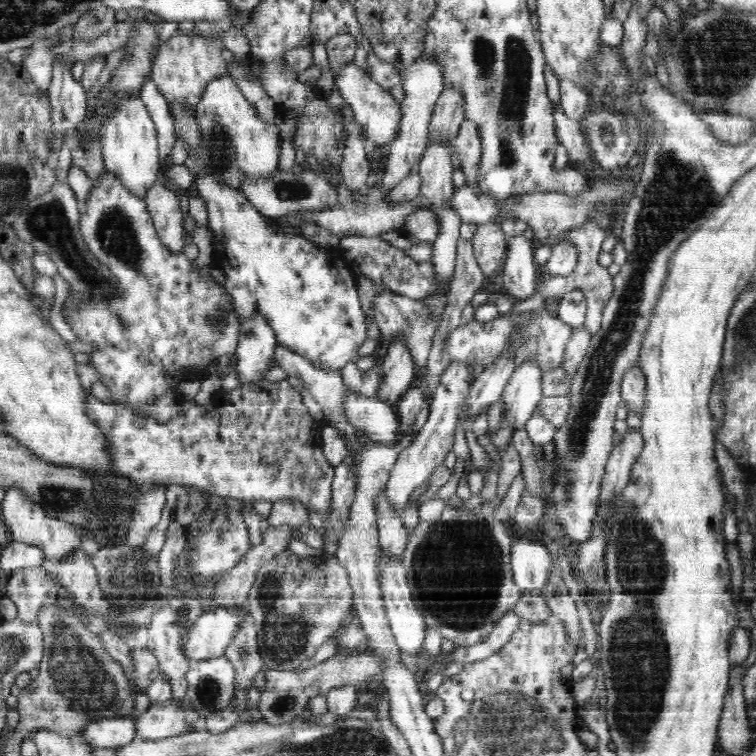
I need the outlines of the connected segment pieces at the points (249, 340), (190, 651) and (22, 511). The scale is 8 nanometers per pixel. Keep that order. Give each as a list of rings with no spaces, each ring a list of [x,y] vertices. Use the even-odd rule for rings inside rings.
[[[258,315],[241,324],[238,341],[235,372],[239,374],[240,384],[254,384],[262,380],[264,372],[276,362],[274,352],[278,340],[270,323]]]
[[[218,607],[198,616],[182,634],[182,653],[188,660],[224,656],[244,620],[238,607]]]
[[[15,488],[5,490],[1,518],[7,525],[10,540],[31,544],[42,549],[45,558],[61,561],[66,558],[66,552],[77,552],[80,549],[80,536],[76,536],[74,525],[50,516],[45,508]]]

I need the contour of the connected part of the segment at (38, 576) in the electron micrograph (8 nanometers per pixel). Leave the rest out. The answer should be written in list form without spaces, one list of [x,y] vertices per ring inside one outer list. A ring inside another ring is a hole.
[[[42,566],[19,568],[9,572],[5,596],[16,605],[17,617],[31,623],[44,606],[57,602],[56,583]]]

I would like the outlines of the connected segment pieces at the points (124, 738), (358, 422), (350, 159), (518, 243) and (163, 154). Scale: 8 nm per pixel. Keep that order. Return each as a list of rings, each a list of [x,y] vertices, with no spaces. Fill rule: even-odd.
[[[134,717],[100,719],[84,724],[84,742],[98,748],[120,748],[139,739]]]
[[[345,392],[343,415],[350,424],[360,428],[370,438],[384,445],[393,445],[400,440],[400,420],[394,406],[368,398],[360,393]]]
[[[345,122],[346,146],[344,156],[340,162],[341,178],[346,188],[355,194],[368,194],[368,174],[370,174],[370,162],[366,158],[366,150],[362,140],[363,133],[360,124]]]
[[[522,236],[508,239],[506,260],[500,268],[507,295],[515,301],[526,300],[537,292],[539,268],[534,264],[532,240]]]
[[[146,81],[145,85],[142,85],[142,90],[146,90],[146,93],[140,97],[144,101],[150,117],[152,117],[155,124],[159,144],[160,164],[161,168],[165,169],[167,166],[172,165],[169,160],[169,152],[177,140],[169,104],[166,101],[166,97],[158,92],[154,81]]]

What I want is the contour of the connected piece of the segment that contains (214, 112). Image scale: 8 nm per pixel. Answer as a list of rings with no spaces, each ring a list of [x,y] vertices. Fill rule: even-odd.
[[[232,77],[213,78],[212,82],[206,85],[205,93],[202,94],[195,110],[200,143],[189,153],[184,162],[194,176],[216,177],[220,183],[233,189],[240,189],[241,182],[246,177],[250,177],[250,180],[261,180],[273,177],[278,172],[278,153],[281,143],[278,127],[274,123],[265,122],[265,119],[257,114],[257,110],[253,109],[253,103],[245,98]]]

